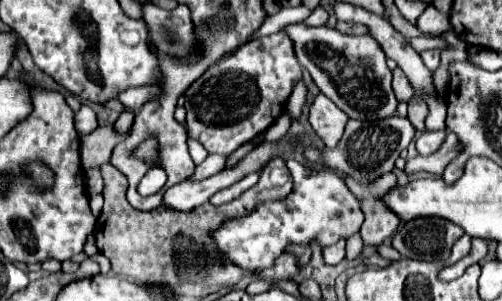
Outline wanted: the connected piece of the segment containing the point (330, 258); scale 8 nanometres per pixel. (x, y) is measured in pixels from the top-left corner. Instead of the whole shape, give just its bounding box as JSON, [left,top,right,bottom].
[323,239,346,264]

